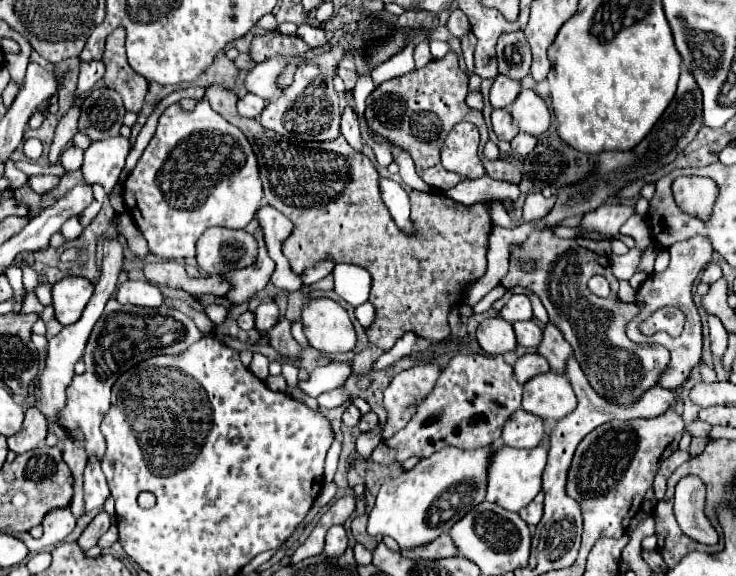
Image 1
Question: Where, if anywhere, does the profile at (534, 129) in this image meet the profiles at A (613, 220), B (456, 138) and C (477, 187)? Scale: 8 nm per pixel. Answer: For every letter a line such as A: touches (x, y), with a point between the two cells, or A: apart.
A: apart
B: apart
C: apart

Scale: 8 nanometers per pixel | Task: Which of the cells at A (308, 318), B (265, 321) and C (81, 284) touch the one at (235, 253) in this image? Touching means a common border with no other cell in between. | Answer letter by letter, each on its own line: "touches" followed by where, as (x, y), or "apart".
A: apart
B: apart
C: apart

